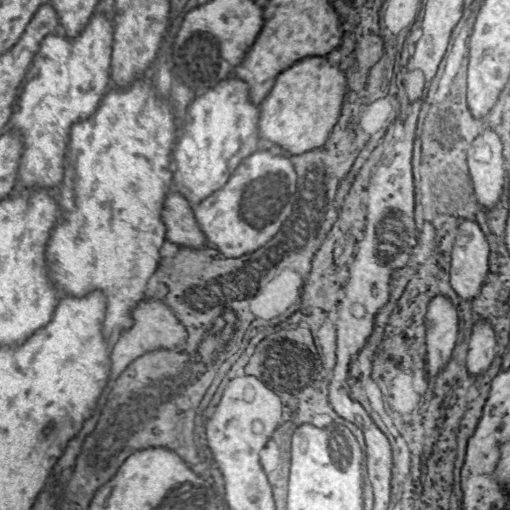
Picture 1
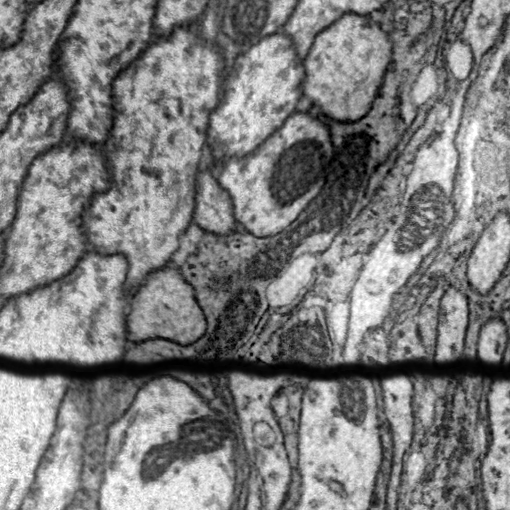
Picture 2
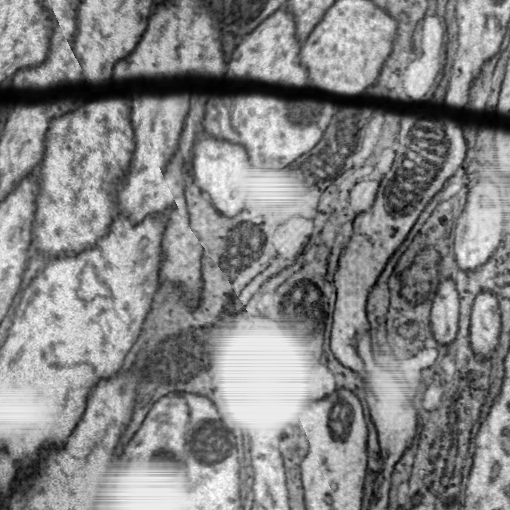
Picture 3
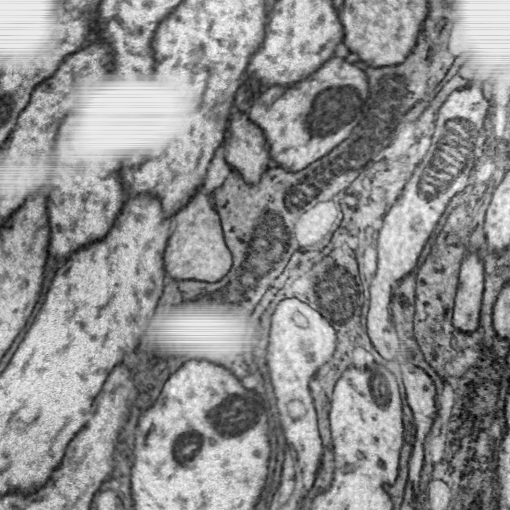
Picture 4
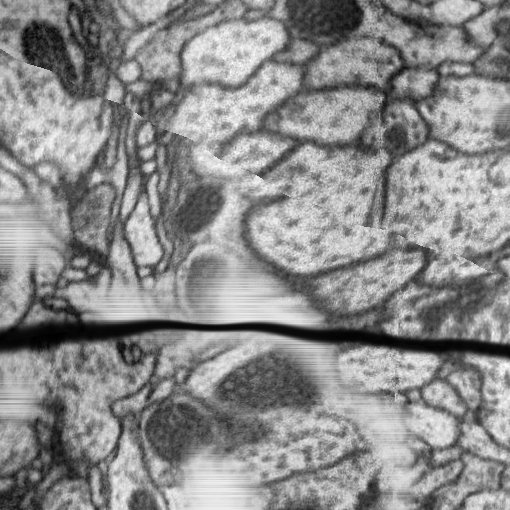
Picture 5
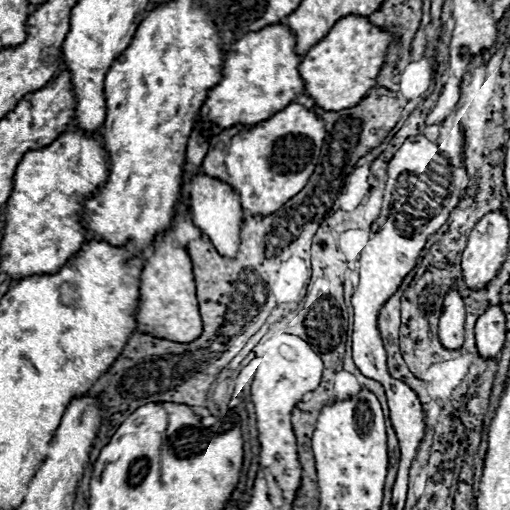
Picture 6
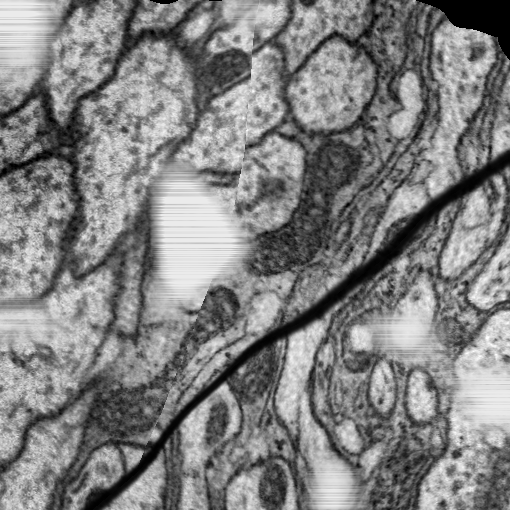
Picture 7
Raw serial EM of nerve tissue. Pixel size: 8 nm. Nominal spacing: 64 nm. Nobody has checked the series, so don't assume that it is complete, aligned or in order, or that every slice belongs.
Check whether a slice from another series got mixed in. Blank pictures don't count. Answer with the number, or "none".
5

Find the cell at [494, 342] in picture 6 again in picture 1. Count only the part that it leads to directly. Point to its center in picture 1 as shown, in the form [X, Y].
[481, 357]

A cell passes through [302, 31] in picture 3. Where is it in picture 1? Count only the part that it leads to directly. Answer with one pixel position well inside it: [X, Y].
[301, 25]

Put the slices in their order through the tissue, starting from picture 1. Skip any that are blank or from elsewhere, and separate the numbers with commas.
1, 2, 4, 6, 3, 7

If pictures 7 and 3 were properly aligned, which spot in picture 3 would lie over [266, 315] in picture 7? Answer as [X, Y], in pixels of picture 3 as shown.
[291, 243]

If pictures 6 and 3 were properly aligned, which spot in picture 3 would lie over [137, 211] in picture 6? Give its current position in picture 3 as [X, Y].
[154, 194]

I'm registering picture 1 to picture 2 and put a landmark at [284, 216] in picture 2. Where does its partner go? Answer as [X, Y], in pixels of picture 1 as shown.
[261, 238]

